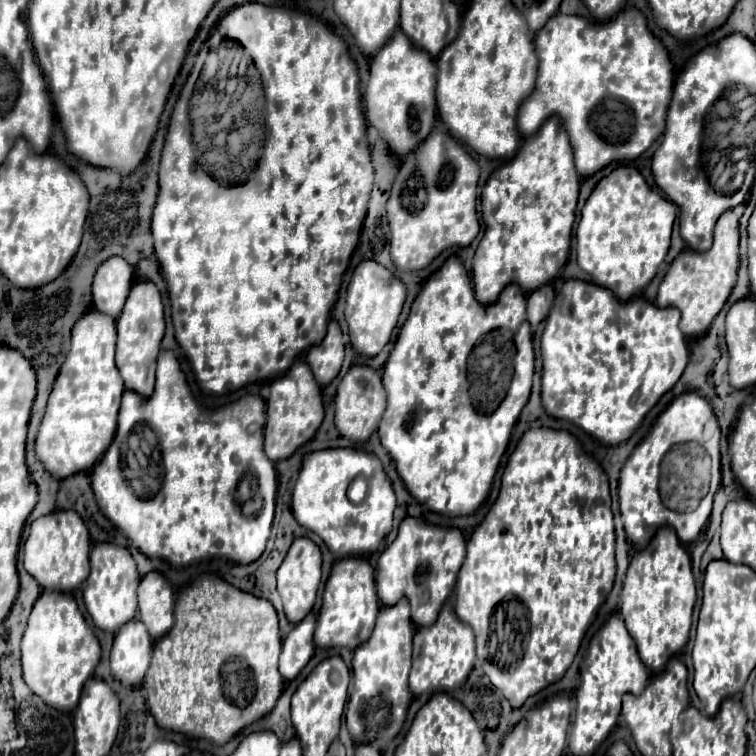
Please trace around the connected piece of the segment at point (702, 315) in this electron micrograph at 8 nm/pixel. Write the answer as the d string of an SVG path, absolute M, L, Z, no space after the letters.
M728 210L720 216L716 222L714 230L714 244L708 252L694 252L694 250L684 250L670 270L666 272L664 280L660 282L658 288L658 298L656 306L658 308L668 308L674 306L680 310L682 320L680 320L680 330L688 338L698 338L704 336L706 330L710 328L712 320L718 316L722 306L726 304L734 284L736 284L736 272L738 272L738 220L740 212L738 210Z

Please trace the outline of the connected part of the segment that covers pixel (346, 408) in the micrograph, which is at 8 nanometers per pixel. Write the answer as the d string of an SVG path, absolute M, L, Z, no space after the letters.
M352 366L350 372L342 378L338 386L338 394L334 398L334 424L340 432L340 436L352 440L352 442L368 442L372 432L378 428L378 422L382 418L382 412L386 408L386 392L382 386L382 376L378 370L368 366Z

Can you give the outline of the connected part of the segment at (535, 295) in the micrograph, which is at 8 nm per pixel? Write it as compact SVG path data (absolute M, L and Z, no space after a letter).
M550 284L530 292L528 294L528 322L532 326L540 324L548 316L552 302L554 302L554 288Z

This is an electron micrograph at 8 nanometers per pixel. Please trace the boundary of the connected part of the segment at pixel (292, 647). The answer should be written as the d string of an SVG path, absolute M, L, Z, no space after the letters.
M308 614L300 624L292 628L288 638L282 644L280 654L280 674L286 682L294 680L300 670L308 664L308 660L314 654L314 626L316 618L314 614Z

